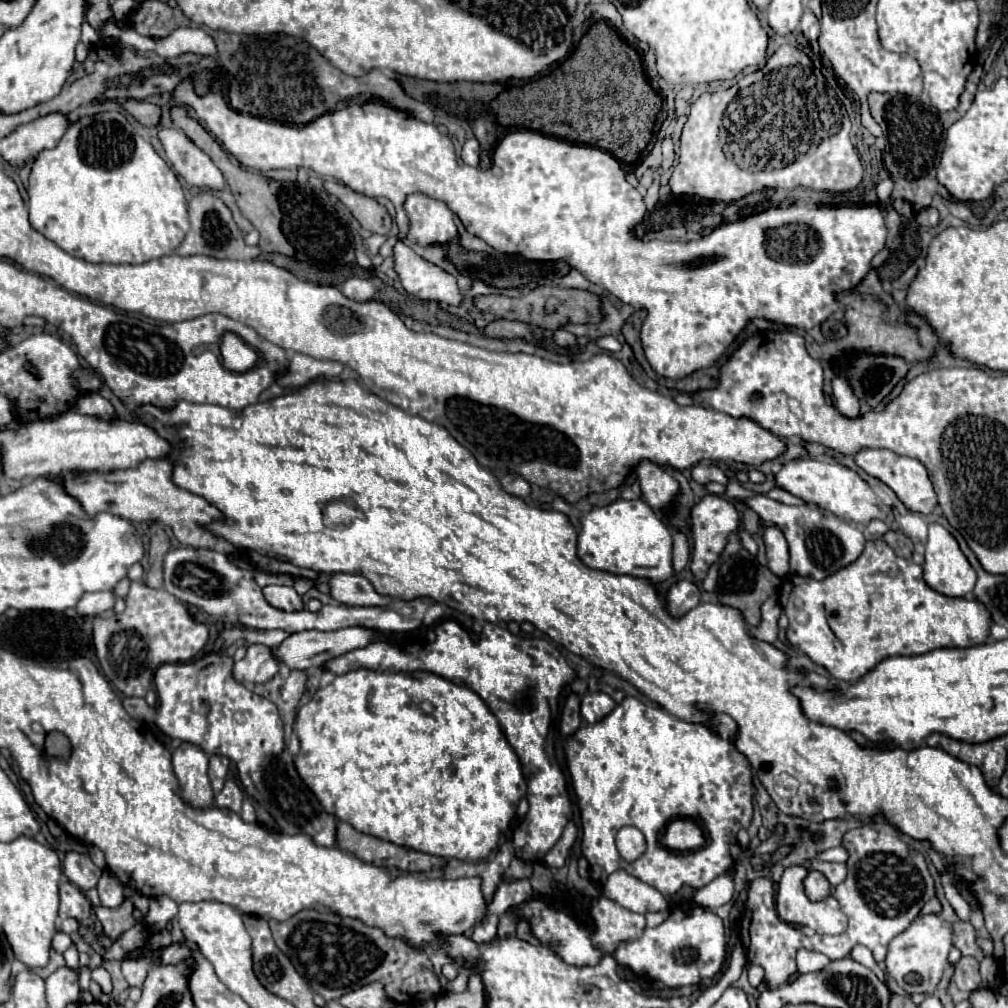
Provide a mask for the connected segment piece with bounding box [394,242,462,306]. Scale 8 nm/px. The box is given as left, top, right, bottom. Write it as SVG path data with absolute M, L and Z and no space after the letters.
M402 242L394 246L394 262L402 286L412 296L420 300L434 300L434 302L442 300L454 306L462 302L462 294L456 286L454 276L422 260L412 248L404 246Z

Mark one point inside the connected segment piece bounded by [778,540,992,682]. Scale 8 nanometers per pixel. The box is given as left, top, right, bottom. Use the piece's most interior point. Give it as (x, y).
(878, 606)

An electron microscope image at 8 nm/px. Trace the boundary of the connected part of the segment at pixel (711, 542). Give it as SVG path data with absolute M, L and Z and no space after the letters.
M706 494L692 510L690 510L690 532L694 540L694 550L692 550L692 564L690 570L698 582L704 580L708 568L720 558L724 546L728 544L730 534L738 534L740 530L740 516L738 510L734 508L732 502L726 498L718 498L714 494Z

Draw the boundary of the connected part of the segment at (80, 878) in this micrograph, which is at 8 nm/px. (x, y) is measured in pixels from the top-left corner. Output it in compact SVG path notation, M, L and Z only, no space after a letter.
M66 852L62 870L64 870L66 878L80 890L96 888L100 876L102 876L102 870L90 860L90 856L80 854L80 852Z

